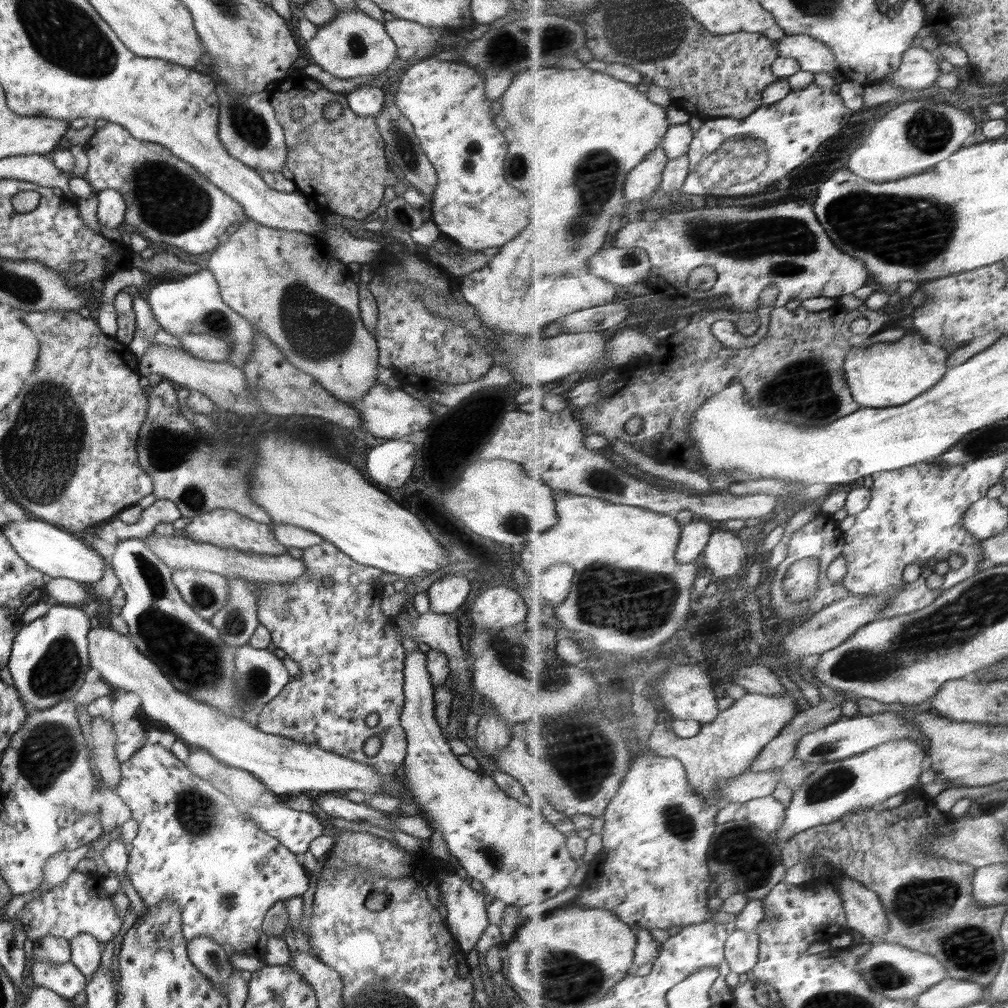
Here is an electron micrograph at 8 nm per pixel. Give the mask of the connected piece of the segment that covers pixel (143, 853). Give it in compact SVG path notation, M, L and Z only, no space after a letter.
M146 742L126 761L121 763L121 782L115 788L116 794L130 807L132 819L138 823L138 832L132 842L130 850L127 875L130 884L140 895L140 900L146 907L152 907L162 901L176 901L182 911L182 928L184 938L189 941L199 936L211 938L217 942L231 957L236 953L244 953L244 956L255 956L262 959L266 952L268 935L262 929L262 922L268 910L276 902L285 902L292 897L301 897L309 888L310 874L301 863L301 858L287 850L276 838L265 833L246 813L242 807L236 807L223 792L212 786L207 780L196 776L171 750L166 750L159 744L148 744Z

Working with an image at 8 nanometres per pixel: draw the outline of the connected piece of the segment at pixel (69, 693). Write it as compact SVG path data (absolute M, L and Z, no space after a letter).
M53 603L50 610L26 625L21 625L12 643L8 668L13 678L13 685L18 689L20 697L38 710L60 704L62 701L72 701L74 694L83 685L85 674L90 668L88 658L88 633L91 631L88 615L72 605Z

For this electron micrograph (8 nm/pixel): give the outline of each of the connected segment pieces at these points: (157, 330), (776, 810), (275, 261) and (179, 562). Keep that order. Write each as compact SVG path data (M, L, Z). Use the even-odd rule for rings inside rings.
M132 292L132 297L136 329L133 340L128 345L128 351L134 355L136 360L140 362L140 359L146 354L145 350L148 350L148 347L155 342L183 350L183 344L156 322L147 299L141 298L136 292Z
M770 795L764 798L755 798L747 803L748 819L760 828L776 833L787 821L787 807L779 798Z
M250 219L244 220L238 227L238 230L235 230L229 237L230 239L225 244L218 245L210 254L204 257L206 258L204 262L208 262L208 264L202 264L204 268L208 269L216 277L224 302L232 310L241 314L252 325L260 329L280 349L288 363L304 372L304 374L314 377L318 384L336 400L351 405L352 402L360 400L366 392L370 392L370 388L377 382L379 350L377 340L372 337L371 333L362 324L362 319L360 319L358 284L354 281L355 276L352 275L347 265L336 260L330 252L328 245L315 236L310 236L303 232L293 232L293 230L268 228L268 226L258 224Z
M151 532L142 540L151 548L151 551L164 561L172 571L175 570L205 570L226 578L240 577L248 582L295 582L307 569L302 559L296 559L288 552L280 555L254 554L253 552L238 552L230 548L220 548L205 542L196 542L183 533L173 535Z

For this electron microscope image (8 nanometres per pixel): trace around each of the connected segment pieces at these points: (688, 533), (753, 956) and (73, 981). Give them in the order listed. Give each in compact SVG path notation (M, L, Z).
M695 518L683 528L683 538L679 544L677 558L684 564L696 562L709 545L718 526L711 519Z
M734 931L727 942L727 959L737 974L750 972L759 963L761 940L758 932Z
M43 960L34 961L29 982L37 987L52 990L65 999L78 996L87 986L87 978L71 962L54 964Z

